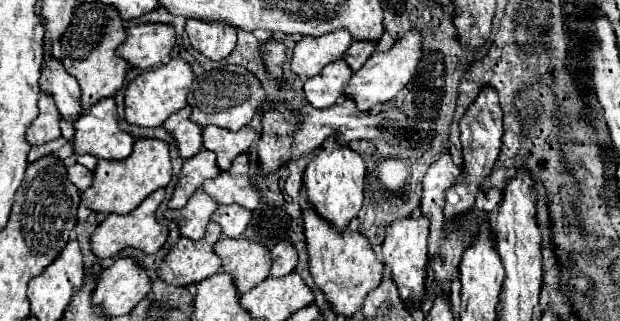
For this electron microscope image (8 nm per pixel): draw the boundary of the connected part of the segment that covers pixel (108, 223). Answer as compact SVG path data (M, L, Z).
M164 187L162 189L156 189L132 213L126 213L126 215L112 213L112 215L108 215L100 223L100 227L96 229L96 233L92 235L92 251L98 257L102 257L102 259L116 255L124 247L138 247L138 249L142 249L146 253L156 253L166 243L166 239L168 239L168 227L166 225L160 225L158 219L156 219L156 209L164 201L164 195L166 195L166 189Z

